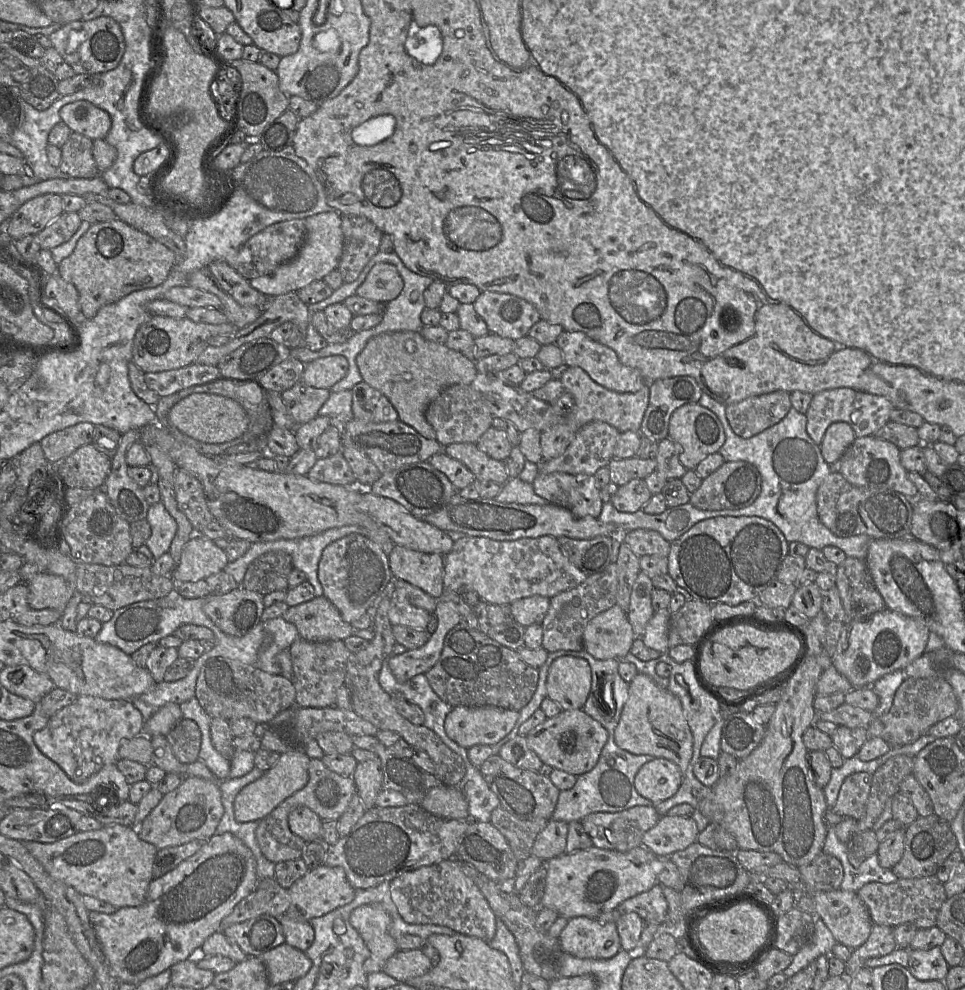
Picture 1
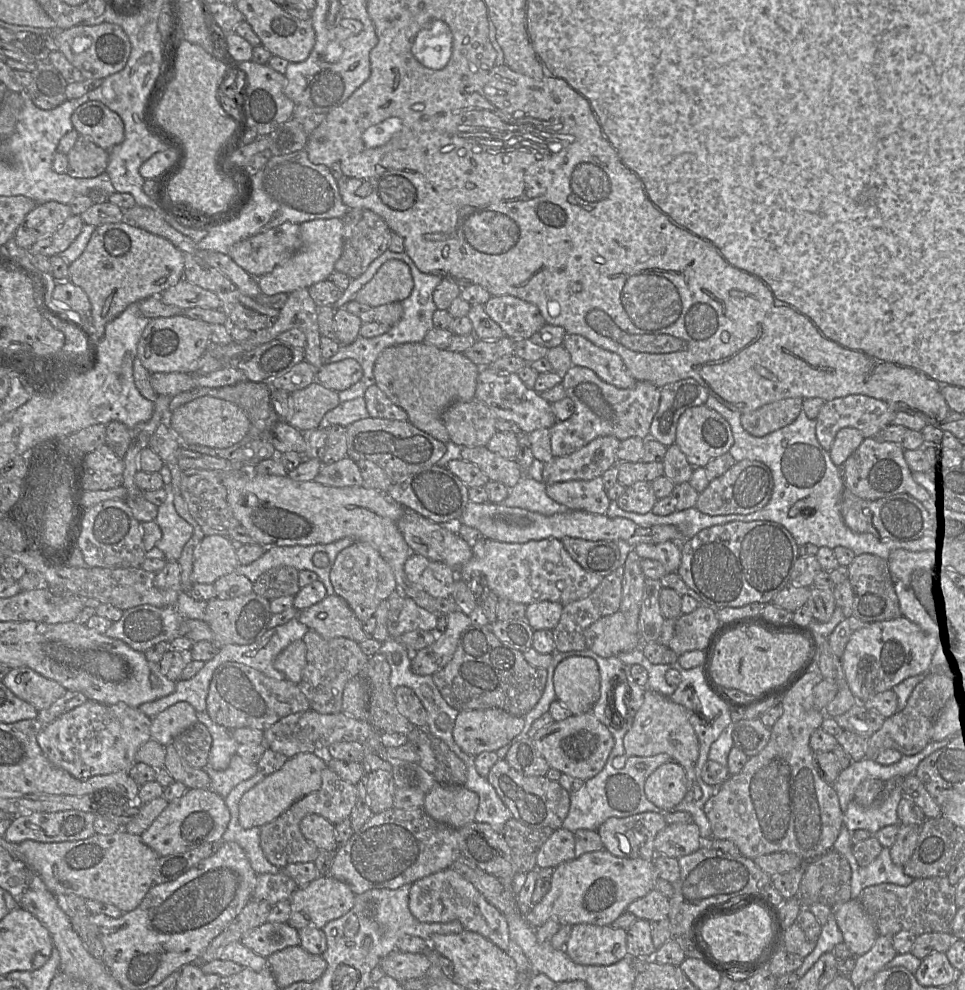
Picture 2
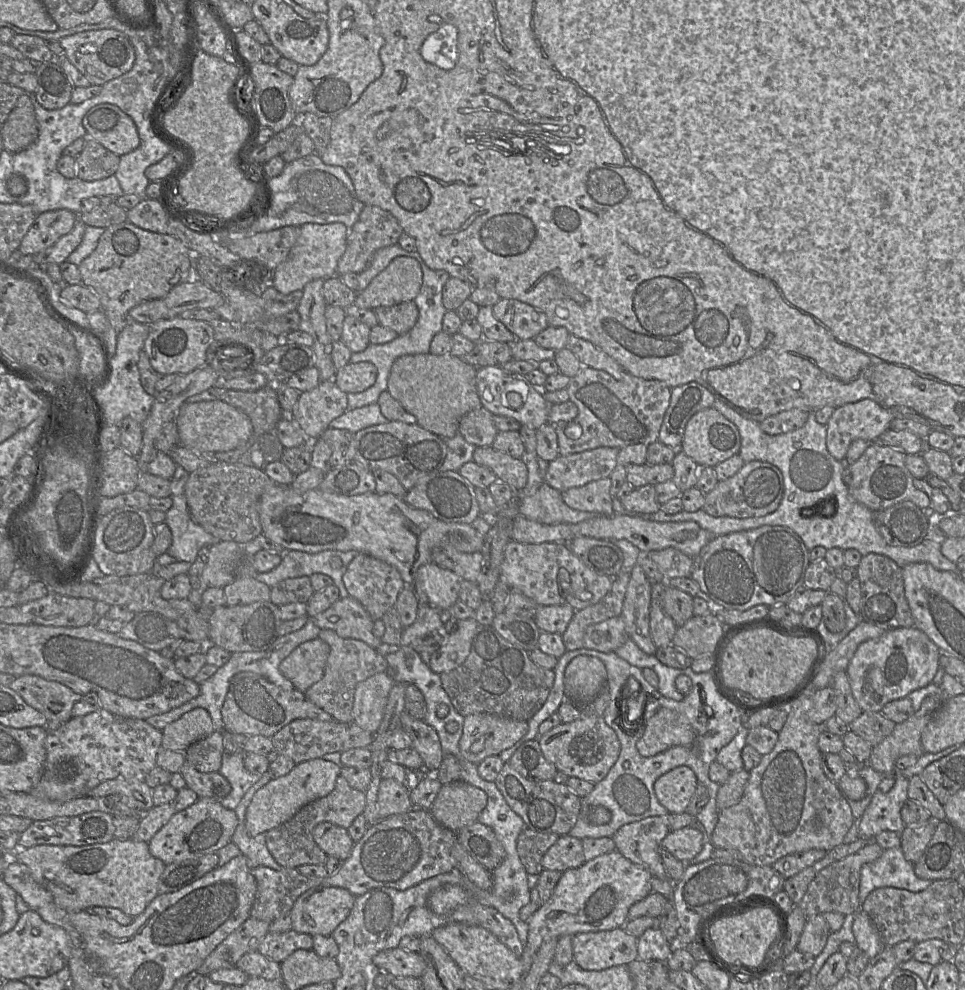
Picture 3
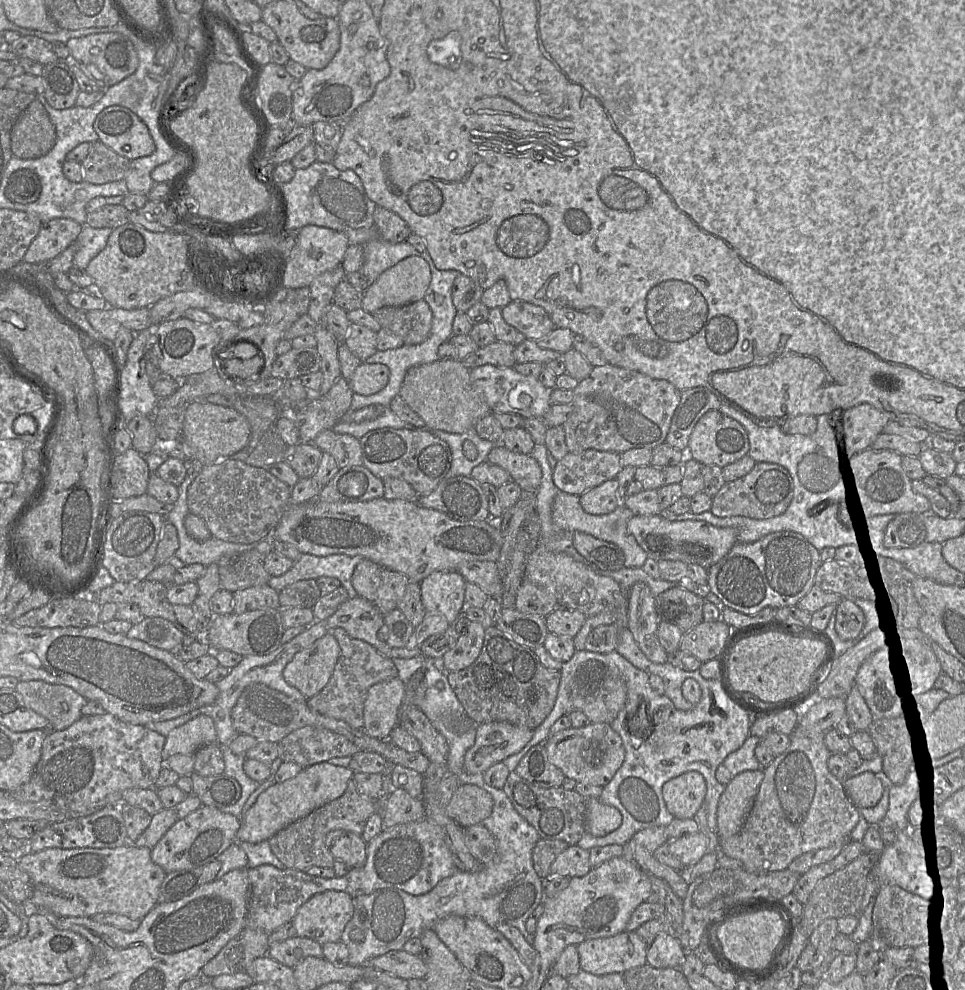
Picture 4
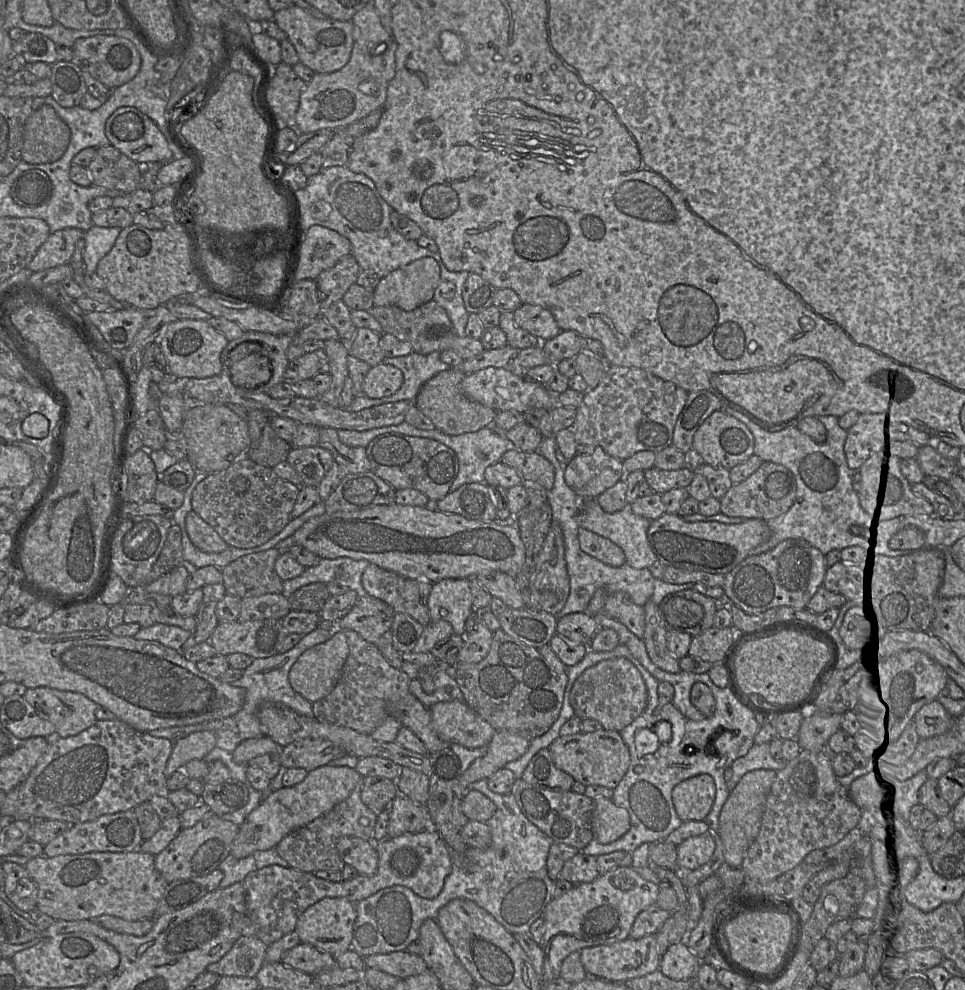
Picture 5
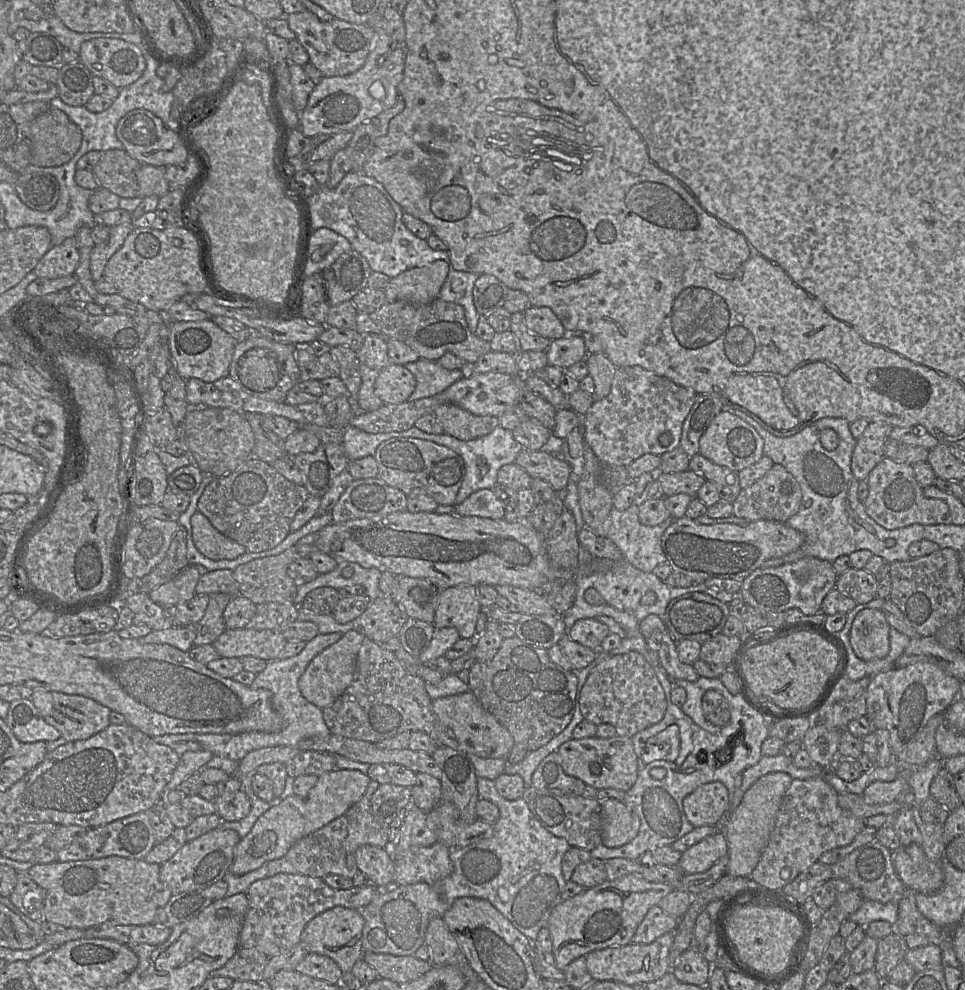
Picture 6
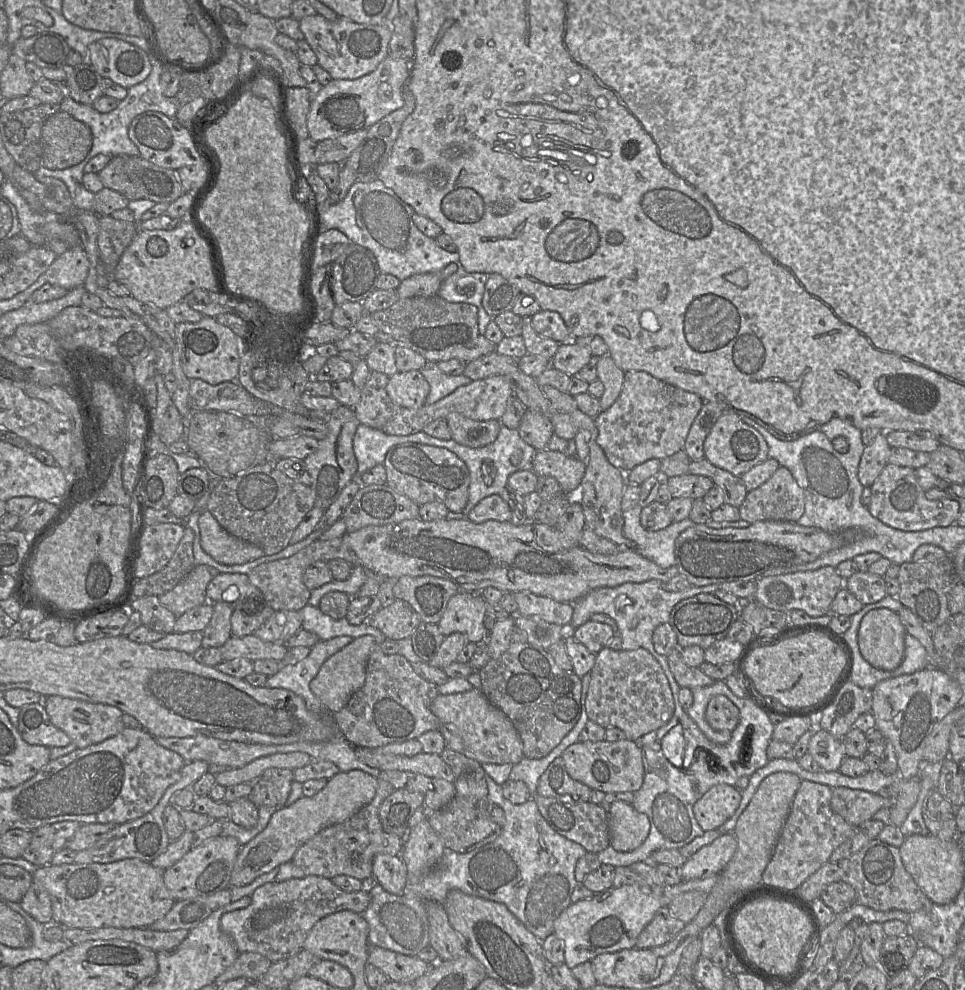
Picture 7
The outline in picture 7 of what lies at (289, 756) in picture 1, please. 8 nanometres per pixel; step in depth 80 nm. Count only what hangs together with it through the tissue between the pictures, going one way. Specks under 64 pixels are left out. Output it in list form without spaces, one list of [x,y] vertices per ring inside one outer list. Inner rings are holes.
[[[362,770],[339,771],[326,786],[312,797],[276,809],[267,826],[242,845],[231,876],[230,886],[245,886],[279,865],[291,862],[297,850],[323,829],[345,821],[375,797],[378,780]]]

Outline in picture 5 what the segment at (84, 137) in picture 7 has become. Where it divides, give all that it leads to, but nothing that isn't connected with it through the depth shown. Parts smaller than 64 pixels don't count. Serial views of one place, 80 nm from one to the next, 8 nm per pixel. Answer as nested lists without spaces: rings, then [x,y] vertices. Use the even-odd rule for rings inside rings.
[[[42,105],[25,122],[21,159],[33,164],[54,163],[61,160],[70,143],[66,122],[55,109]]]

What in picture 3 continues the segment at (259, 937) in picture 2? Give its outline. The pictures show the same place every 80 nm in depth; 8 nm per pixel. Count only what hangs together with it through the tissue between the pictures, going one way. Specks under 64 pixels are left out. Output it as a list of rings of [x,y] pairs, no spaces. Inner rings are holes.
[[[290,929],[283,933],[268,932],[259,945],[257,952],[281,963],[296,950],[312,950],[312,948],[313,939],[311,935],[298,933]]]

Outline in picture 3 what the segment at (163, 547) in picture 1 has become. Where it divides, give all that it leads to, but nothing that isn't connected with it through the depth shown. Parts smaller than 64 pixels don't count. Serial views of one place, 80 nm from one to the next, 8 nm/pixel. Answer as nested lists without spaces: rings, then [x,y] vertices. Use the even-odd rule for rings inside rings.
[[[178,467],[171,479],[171,508],[165,512],[165,523],[172,533],[172,543],[167,553],[177,562],[193,563],[204,549],[221,541],[192,521],[184,493],[189,472]]]

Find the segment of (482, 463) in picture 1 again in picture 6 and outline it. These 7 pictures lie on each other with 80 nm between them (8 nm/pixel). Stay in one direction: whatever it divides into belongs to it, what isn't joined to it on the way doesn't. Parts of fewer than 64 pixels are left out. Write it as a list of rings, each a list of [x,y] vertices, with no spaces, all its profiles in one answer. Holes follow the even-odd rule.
[[[544,450],[521,451],[514,464],[523,468],[533,479],[549,483],[559,494],[565,490],[573,469],[568,461]]]

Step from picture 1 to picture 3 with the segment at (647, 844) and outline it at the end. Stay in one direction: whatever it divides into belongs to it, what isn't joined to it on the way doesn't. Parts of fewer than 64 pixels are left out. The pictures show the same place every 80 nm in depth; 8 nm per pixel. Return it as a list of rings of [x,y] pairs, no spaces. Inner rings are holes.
[[[685,827],[669,831],[662,840],[661,847],[683,863],[690,863],[703,849],[704,834],[697,828]]]

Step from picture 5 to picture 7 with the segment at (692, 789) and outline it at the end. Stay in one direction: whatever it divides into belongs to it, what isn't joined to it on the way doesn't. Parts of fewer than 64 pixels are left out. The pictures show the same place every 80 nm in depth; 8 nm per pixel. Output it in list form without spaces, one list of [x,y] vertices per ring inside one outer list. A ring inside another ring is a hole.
[[[715,785],[693,805],[694,816],[704,831],[718,829],[733,816],[741,798],[741,791],[736,787]]]

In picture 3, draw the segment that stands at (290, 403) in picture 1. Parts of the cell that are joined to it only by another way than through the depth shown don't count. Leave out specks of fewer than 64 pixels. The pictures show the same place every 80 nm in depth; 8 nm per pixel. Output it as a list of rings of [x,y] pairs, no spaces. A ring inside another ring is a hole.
[[[333,380],[321,381],[316,388],[300,393],[298,401],[290,413],[290,418],[306,438],[312,441],[319,438],[334,419],[348,410],[347,405],[346,392],[340,390]]]

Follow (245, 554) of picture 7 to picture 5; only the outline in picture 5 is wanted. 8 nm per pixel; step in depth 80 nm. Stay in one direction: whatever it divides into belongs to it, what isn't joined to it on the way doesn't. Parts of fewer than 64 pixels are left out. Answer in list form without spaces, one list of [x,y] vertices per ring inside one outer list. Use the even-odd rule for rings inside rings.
[[[194,511],[186,517],[186,530],[192,543],[203,552],[219,553],[229,547],[217,531]]]

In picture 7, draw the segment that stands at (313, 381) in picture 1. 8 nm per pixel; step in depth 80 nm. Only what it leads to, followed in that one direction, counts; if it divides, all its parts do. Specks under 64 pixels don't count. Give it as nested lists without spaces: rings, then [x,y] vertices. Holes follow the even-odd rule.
[[[418,370],[398,371],[389,376],[386,391],[398,406],[420,408],[426,404],[430,385]]]

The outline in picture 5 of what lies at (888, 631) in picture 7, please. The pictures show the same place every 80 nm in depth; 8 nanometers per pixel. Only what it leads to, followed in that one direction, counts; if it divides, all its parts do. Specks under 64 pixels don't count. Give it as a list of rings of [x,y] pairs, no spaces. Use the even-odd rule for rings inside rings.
[[[849,608],[840,625],[839,637],[853,651],[860,651],[872,644],[877,635],[873,632],[869,608]]]

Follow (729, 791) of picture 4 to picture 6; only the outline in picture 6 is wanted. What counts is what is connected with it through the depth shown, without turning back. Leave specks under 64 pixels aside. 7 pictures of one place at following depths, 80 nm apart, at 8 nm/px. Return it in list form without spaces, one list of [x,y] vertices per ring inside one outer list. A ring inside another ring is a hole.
[[[773,772],[760,777],[745,792],[740,804],[724,826],[729,858],[726,874],[750,877],[768,843],[781,801],[792,781],[793,778],[785,772]]]

